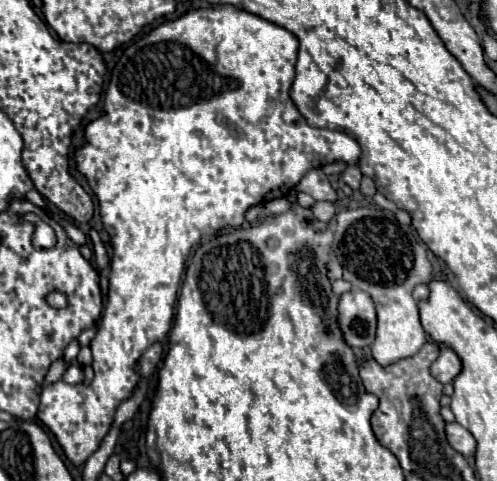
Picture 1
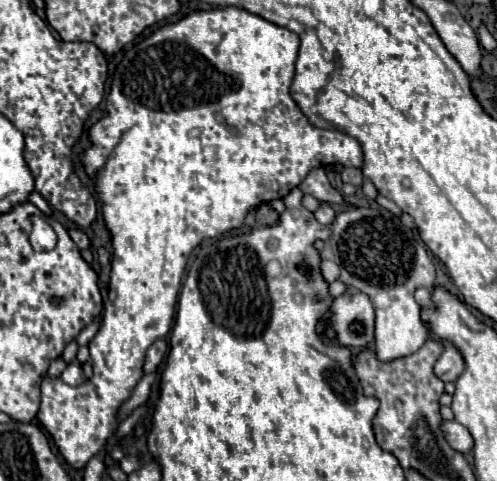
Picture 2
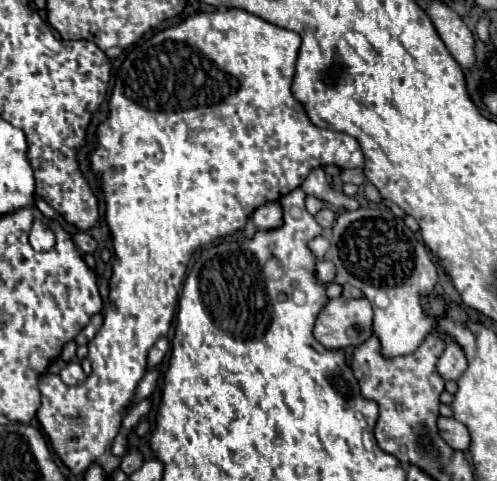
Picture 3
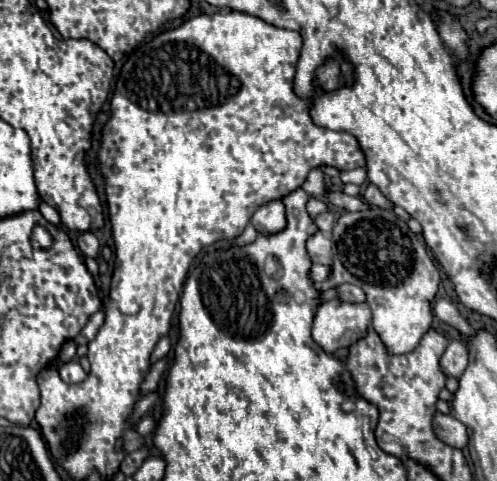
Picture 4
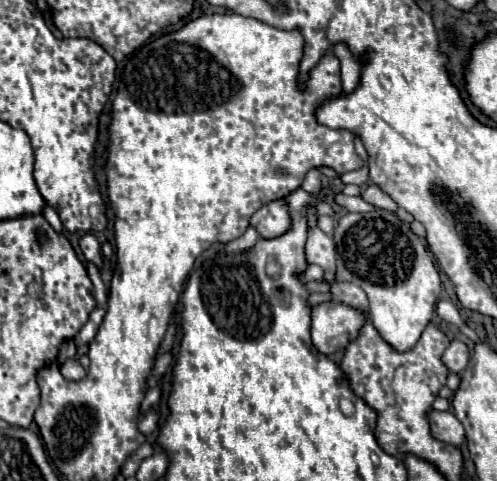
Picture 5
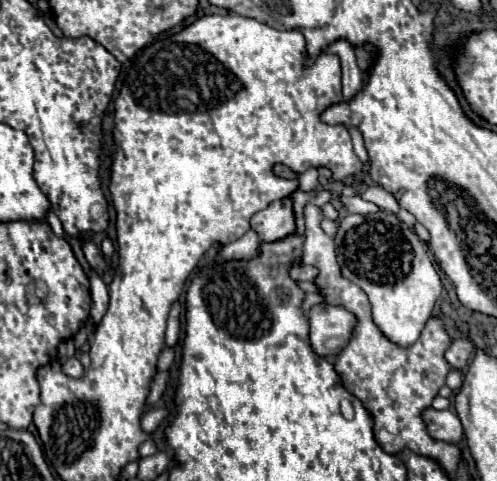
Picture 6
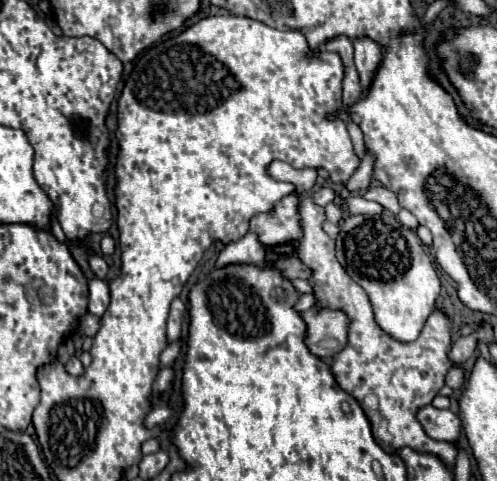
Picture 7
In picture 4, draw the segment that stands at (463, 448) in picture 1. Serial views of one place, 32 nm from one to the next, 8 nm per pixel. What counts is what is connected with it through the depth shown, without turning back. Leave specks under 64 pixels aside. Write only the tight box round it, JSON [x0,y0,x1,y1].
[436,414,468,448]

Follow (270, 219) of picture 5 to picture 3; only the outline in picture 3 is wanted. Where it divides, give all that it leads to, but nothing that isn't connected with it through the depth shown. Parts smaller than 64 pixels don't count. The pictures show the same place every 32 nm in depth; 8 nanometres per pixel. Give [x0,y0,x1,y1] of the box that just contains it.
[252,202,282,228]

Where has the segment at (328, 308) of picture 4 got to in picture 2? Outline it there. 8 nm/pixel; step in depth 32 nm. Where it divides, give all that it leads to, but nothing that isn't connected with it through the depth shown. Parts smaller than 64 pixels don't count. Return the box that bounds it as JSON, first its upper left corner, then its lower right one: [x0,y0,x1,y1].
[330,292,374,348]

